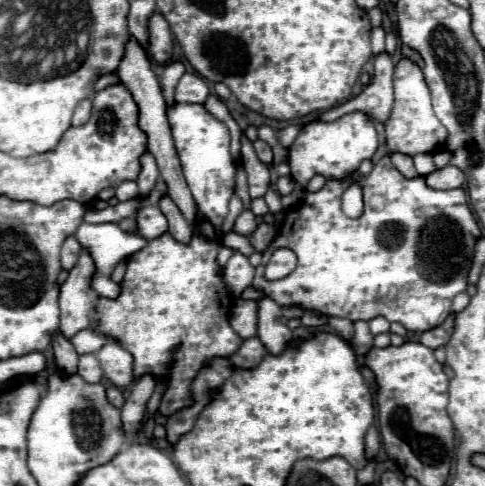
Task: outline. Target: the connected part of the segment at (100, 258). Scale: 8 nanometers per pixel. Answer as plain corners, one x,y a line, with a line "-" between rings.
104,222
104,224
82,224
76,232
76,240
82,244
82,248
92,256
94,264
96,264
96,272
90,280
90,286
100,294
100,296
106,296
106,298
114,298
120,294
120,286
110,278
116,264
126,258
126,256
132,256
134,252
142,250
146,246
146,240
138,234
130,234
130,232
124,232
118,224
114,222

